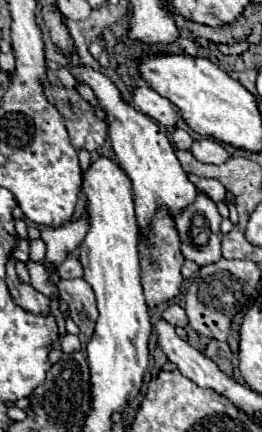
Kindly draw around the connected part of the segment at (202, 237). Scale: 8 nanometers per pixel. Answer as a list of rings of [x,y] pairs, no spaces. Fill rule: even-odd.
[[[200,192],[198,198],[180,216],[176,216],[182,256],[198,266],[218,262],[222,258],[220,222],[222,216],[218,214],[216,204]]]

